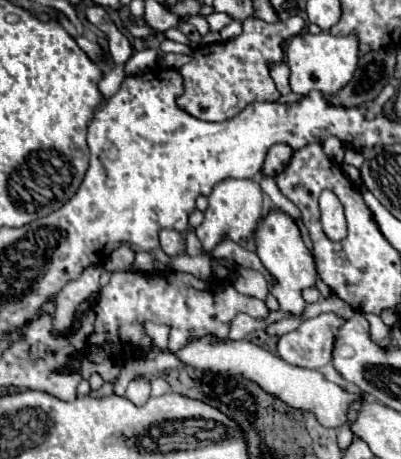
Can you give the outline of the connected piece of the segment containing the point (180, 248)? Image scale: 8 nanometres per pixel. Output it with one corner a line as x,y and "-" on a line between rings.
161,230
159,232
159,246
171,258
185,252
185,240
177,230

